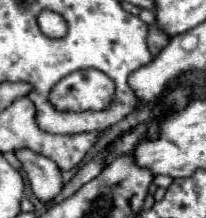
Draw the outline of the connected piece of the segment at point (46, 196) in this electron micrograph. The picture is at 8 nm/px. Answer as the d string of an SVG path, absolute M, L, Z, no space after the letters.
M28 148L18 150L16 156L20 158L20 162L28 174L28 180L30 180L34 194L42 202L50 202L62 192L62 188L64 188L62 172L50 158L40 156Z

